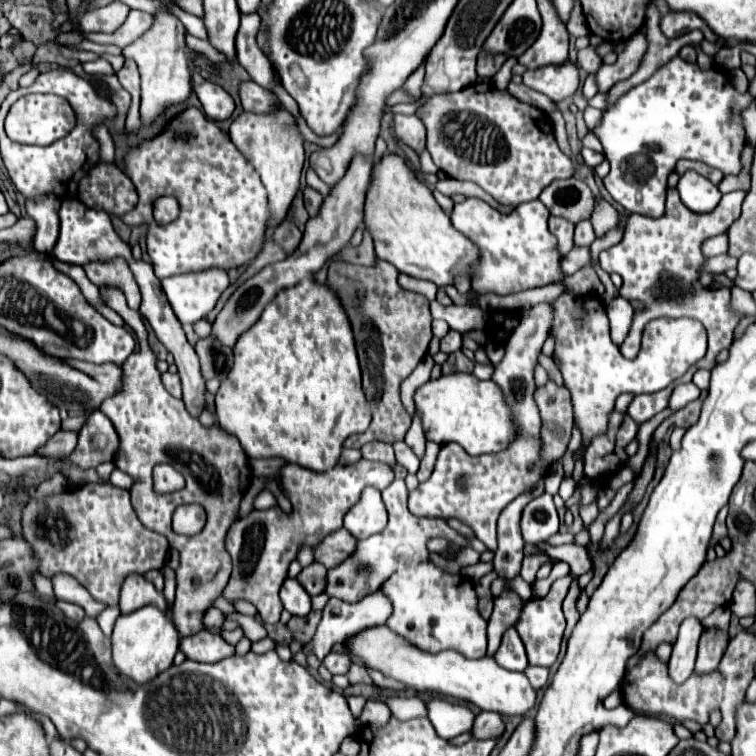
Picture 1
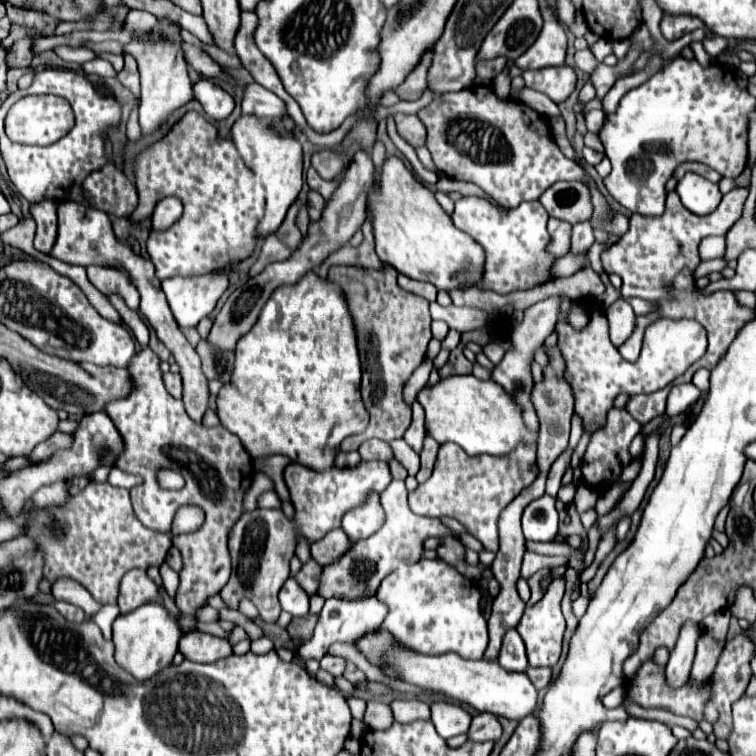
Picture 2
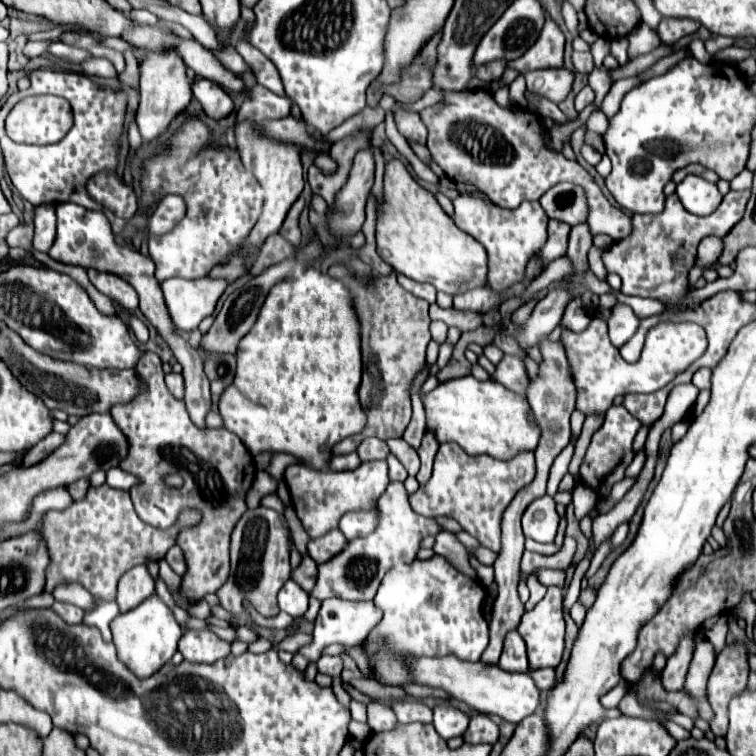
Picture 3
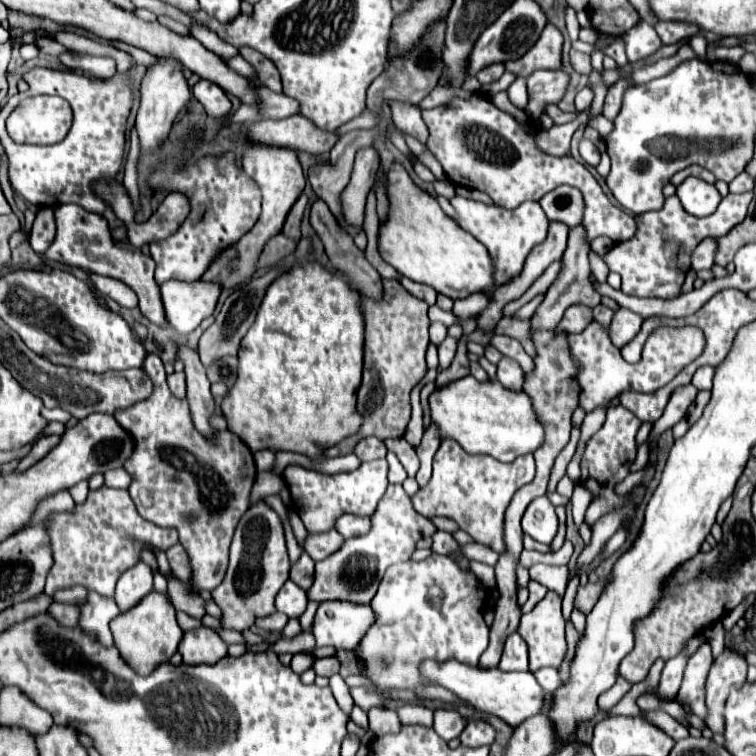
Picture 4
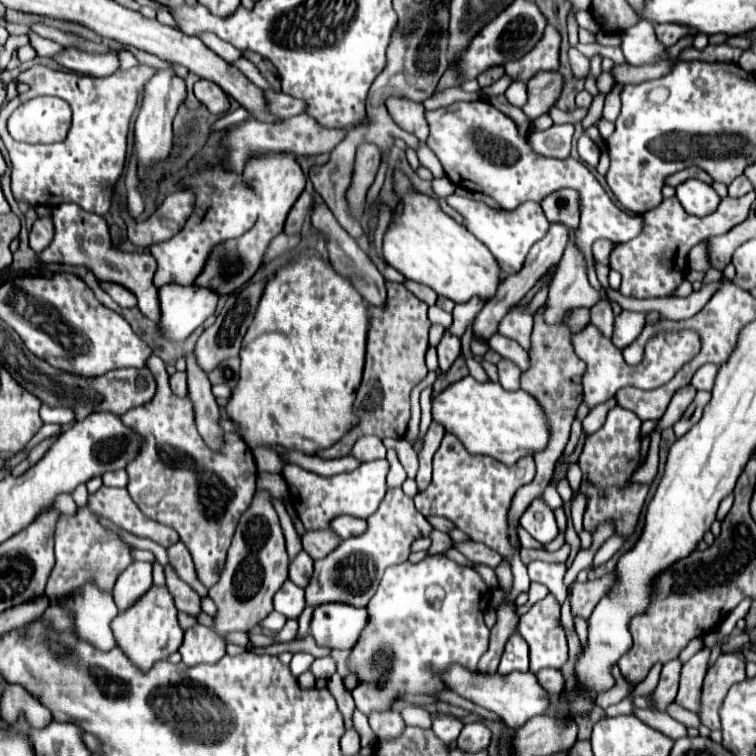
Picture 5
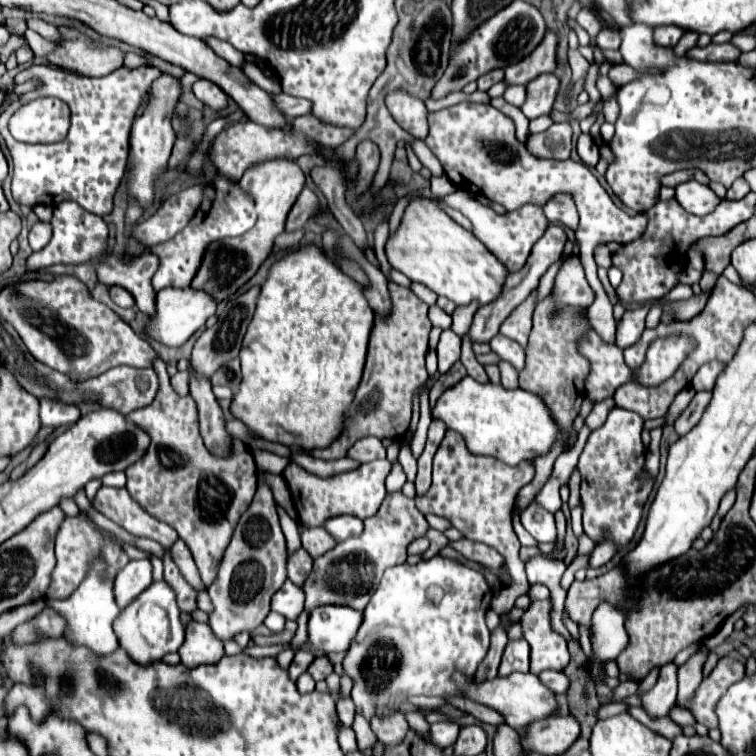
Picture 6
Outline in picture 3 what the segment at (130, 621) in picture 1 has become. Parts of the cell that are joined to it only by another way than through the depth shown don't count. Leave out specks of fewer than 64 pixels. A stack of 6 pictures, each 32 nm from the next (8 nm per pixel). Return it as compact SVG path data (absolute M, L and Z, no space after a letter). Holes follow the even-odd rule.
M158 594L148 596L140 606L132 608L130 612L118 614L112 624L112 634L114 634L114 646L118 650L118 656L136 676L150 676L156 672L156 668L162 668L174 652L178 650L178 640L182 636L182 628L174 620L172 610L164 604L164 600Z

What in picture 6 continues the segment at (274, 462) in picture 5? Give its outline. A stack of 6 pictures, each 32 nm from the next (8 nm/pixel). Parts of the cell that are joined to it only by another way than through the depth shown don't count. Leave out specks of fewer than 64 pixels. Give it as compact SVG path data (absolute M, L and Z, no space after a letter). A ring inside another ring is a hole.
M254 450L254 460L262 470L284 470L290 462L288 458L282 458L282 456L266 452L266 450Z

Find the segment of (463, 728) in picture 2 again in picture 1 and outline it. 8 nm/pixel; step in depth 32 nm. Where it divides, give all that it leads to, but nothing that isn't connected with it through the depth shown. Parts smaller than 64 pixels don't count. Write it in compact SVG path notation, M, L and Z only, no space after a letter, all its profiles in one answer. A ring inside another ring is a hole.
M436 698L436 700L428 702L428 718L434 724L438 736L448 740L458 734L470 732L474 714L466 706Z

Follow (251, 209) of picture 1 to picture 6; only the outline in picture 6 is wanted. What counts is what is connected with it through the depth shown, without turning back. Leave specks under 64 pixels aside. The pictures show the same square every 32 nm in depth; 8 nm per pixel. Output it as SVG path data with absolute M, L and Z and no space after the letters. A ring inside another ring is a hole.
M210 180L204 188L204 200L200 208L196 210L194 218L188 222L188 226L178 232L168 242L156 244L152 252L160 258L160 268L152 278L152 286L156 292L162 288L188 288L192 276L196 274L196 268L200 266L200 256L204 254L204 248L220 240L224 236L242 236L256 224L256 208L248 194L244 194L238 184L228 184L228 180Z

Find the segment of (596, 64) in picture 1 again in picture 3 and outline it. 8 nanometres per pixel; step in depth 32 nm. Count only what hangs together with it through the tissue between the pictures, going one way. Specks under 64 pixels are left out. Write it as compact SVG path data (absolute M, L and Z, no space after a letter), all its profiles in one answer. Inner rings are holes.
M572 52L572 62L574 62L574 70L582 72L582 74L590 74L594 70L594 62L590 52Z

